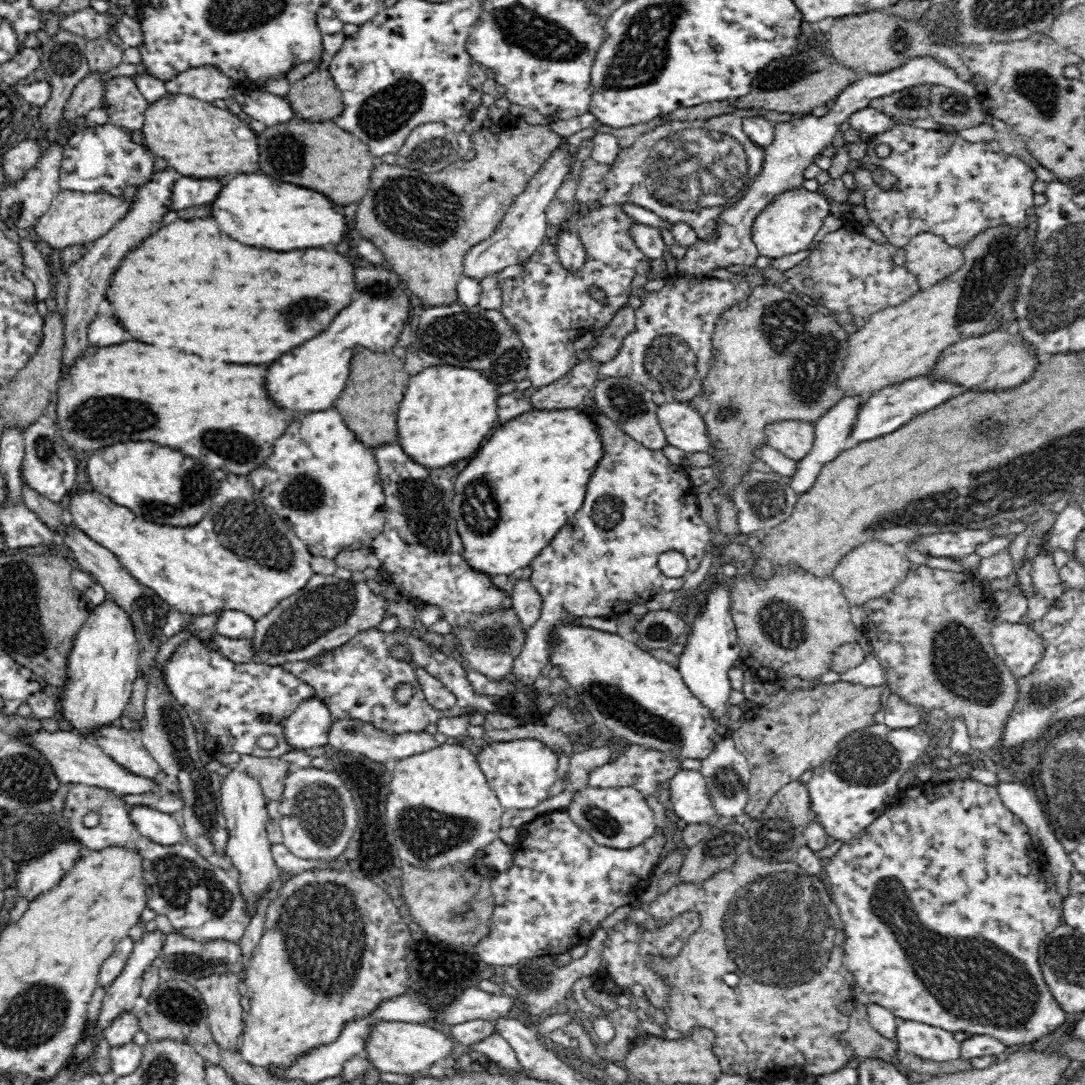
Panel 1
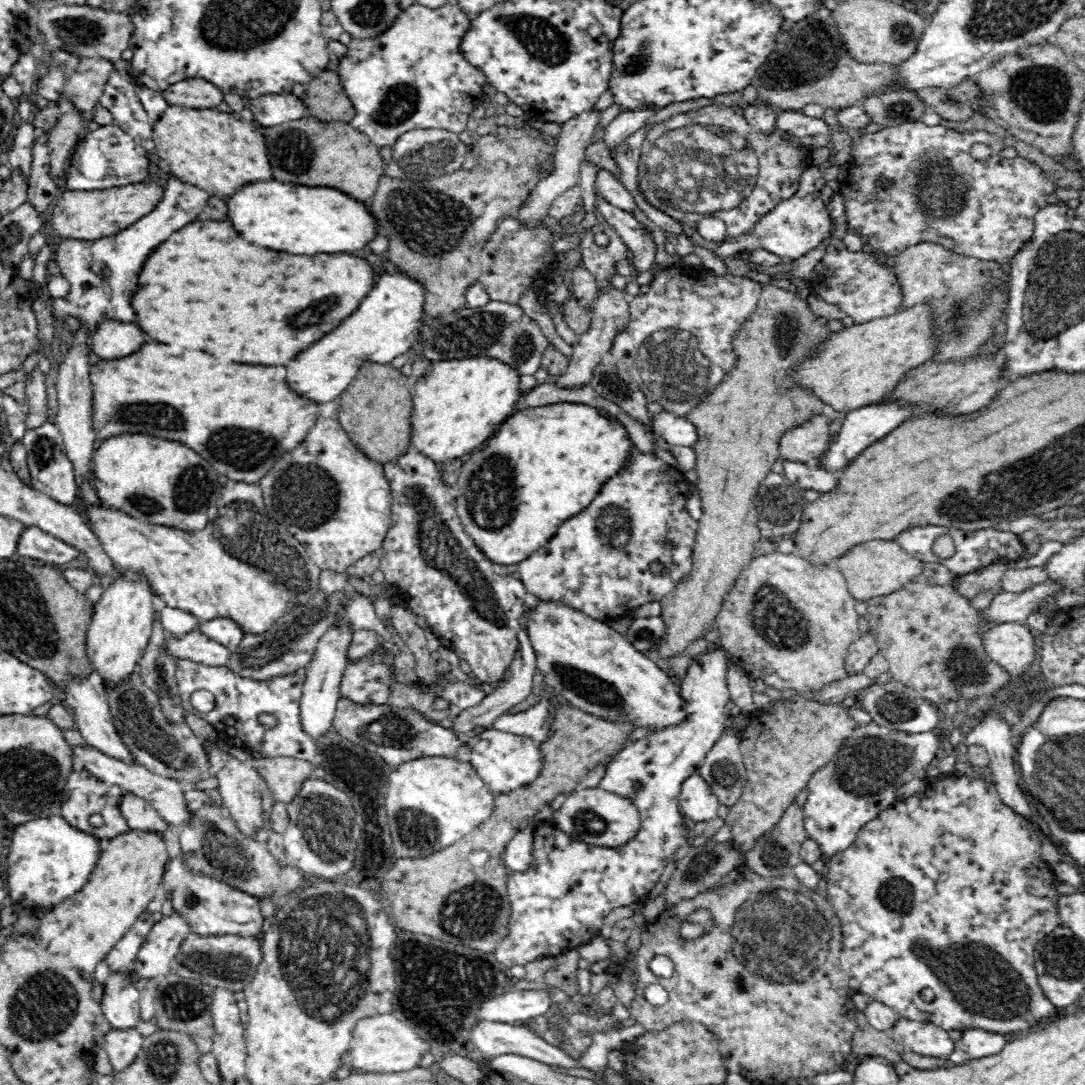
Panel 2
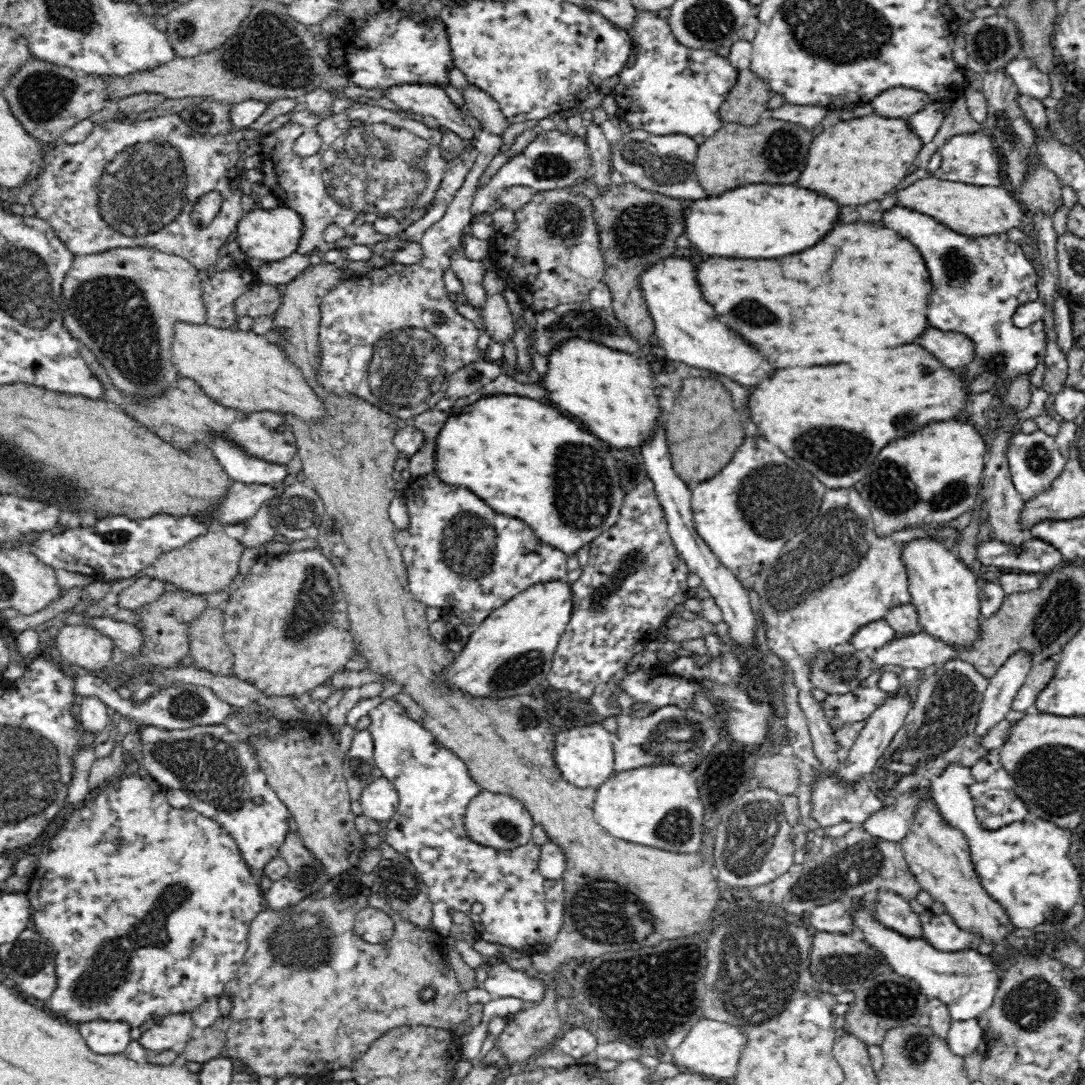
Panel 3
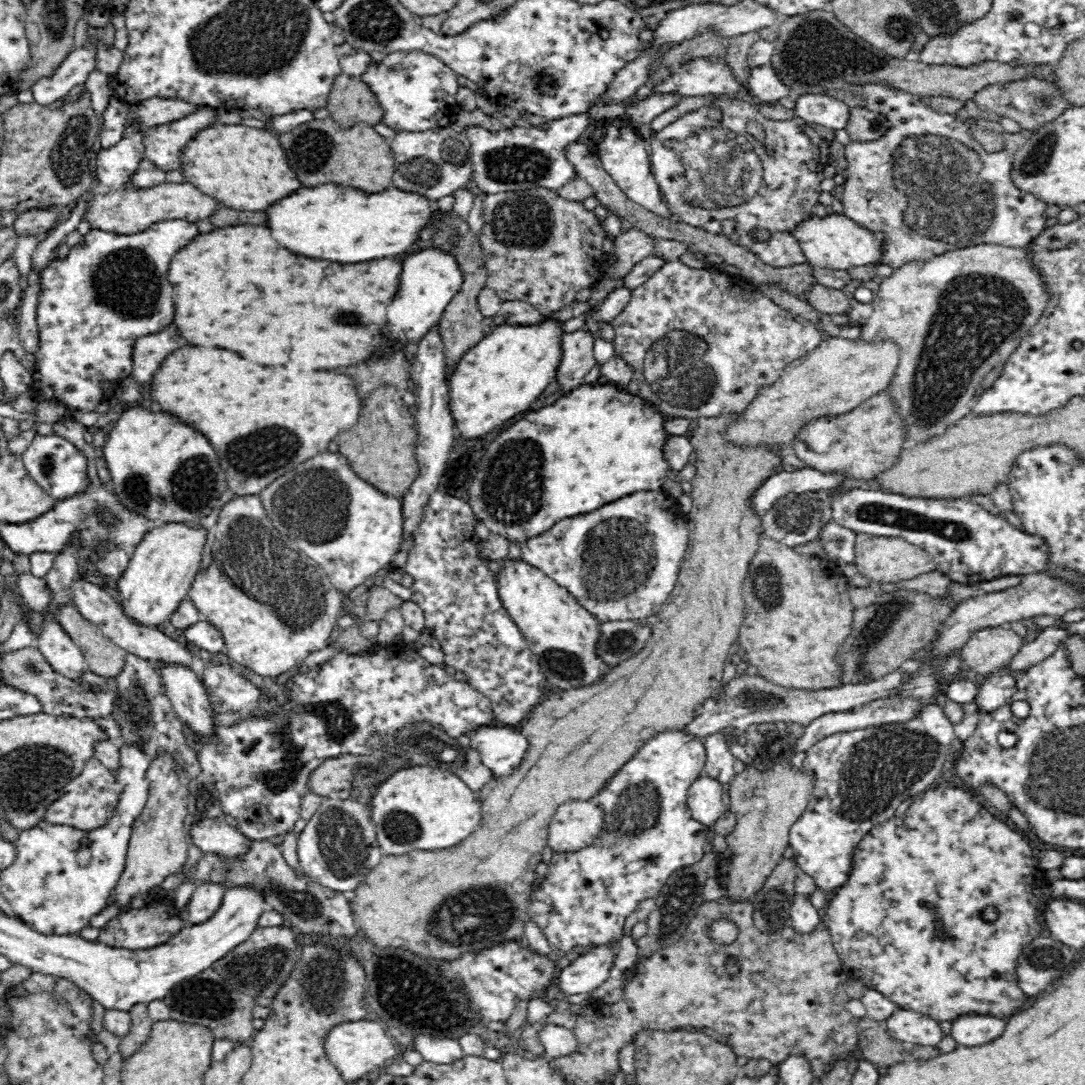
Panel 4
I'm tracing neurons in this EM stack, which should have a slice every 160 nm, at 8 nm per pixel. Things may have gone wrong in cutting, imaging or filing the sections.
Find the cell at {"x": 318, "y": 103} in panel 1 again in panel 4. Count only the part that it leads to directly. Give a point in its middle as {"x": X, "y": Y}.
{"x": 352, "y": 101}

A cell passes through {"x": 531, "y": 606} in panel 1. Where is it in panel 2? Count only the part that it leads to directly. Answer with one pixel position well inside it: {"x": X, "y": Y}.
{"x": 517, "y": 688}

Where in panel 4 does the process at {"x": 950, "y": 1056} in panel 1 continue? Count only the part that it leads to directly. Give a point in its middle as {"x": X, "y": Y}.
{"x": 907, "y": 1025}

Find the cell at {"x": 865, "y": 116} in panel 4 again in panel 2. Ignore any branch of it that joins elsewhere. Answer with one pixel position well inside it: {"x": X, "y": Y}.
{"x": 889, "y": 109}

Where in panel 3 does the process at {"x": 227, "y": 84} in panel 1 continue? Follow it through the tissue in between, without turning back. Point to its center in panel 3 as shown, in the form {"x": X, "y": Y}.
{"x": 900, "y": 103}

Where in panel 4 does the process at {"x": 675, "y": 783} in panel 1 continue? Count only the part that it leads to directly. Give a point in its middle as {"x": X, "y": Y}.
{"x": 706, "y": 802}

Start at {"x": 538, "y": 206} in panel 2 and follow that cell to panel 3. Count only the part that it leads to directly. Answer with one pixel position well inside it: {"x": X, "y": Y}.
{"x": 478, "y": 103}

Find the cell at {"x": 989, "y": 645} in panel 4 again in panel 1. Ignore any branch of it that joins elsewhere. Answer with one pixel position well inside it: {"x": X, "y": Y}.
{"x": 1020, "y": 649}

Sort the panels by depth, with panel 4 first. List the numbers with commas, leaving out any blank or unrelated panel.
4, 3, 2, 1

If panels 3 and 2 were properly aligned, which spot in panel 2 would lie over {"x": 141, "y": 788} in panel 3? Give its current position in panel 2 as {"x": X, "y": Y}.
{"x": 943, "y": 788}

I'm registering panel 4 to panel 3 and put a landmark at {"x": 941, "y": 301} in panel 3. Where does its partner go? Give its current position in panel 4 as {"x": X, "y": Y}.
{"x": 143, "y": 301}

